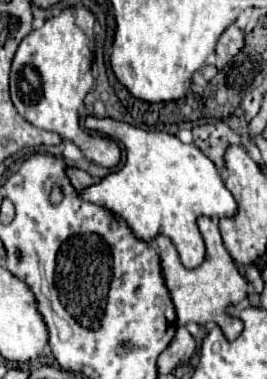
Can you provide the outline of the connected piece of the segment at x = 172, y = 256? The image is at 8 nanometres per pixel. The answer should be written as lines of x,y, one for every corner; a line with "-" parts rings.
201,217
199,229
203,231
203,237
205,237
207,255
205,255
203,265
199,265
195,269
183,267
178,252
169,238
158,236
155,239
156,242
159,242
159,259
161,259
161,271
163,271
165,287
169,289
169,295
173,299
179,325
187,325
191,321
197,325
207,325
213,321
221,327
223,335
229,341
233,341
243,331
243,323
235,317
229,317
225,311
229,305
239,303
247,297
247,281
239,273
239,269
235,269
235,261
231,261
231,255
227,253
227,249
223,249
223,241
219,235
217,221
213,221
209,217

